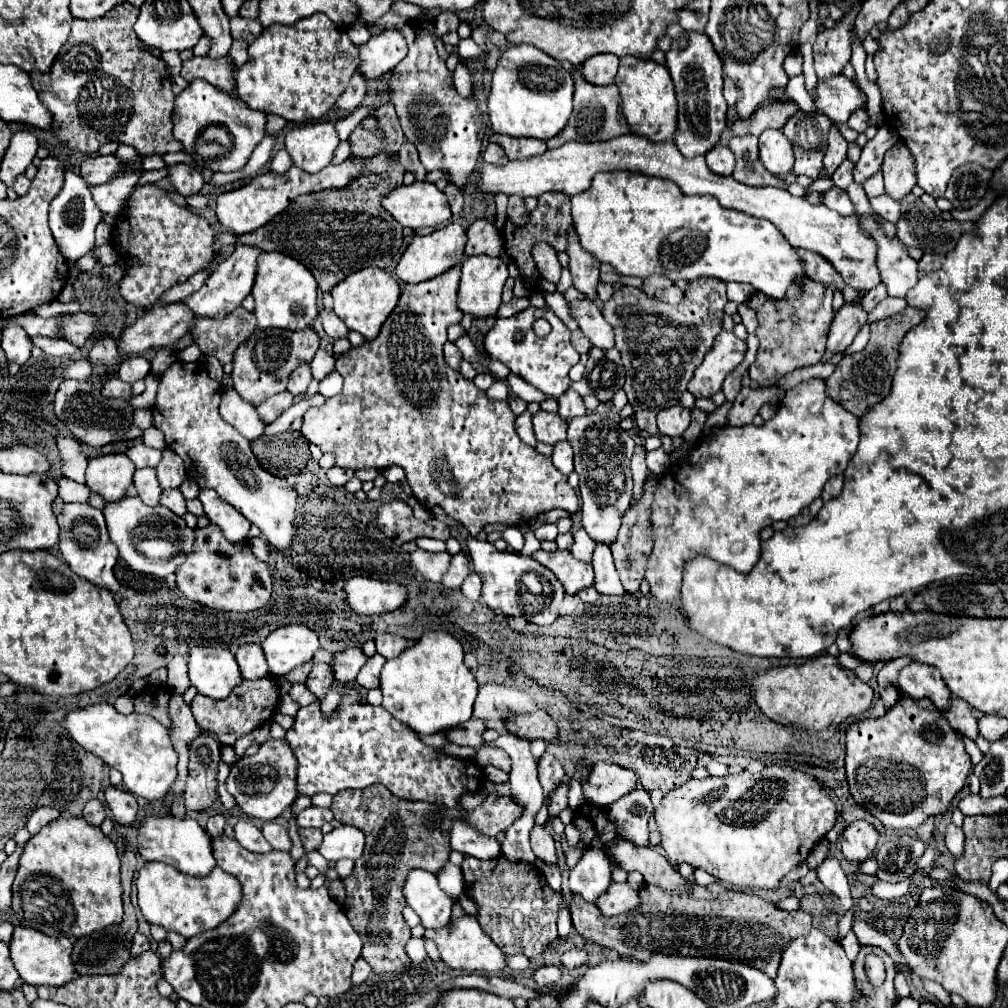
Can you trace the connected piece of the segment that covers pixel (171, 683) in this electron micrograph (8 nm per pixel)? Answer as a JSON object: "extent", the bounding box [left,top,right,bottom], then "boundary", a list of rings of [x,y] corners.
{"extent":[168,655,190,693],"boundary":[[[176,655],[176,657],[168,663],[168,689],[170,689],[172,693],[184,693],[188,685],[190,685],[188,661],[186,661],[186,657]]]}

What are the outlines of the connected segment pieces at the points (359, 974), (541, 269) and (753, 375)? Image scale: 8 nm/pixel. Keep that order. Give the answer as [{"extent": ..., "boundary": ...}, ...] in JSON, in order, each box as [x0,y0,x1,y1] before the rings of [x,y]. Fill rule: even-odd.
[{"extent":[352,957,372,985],"boundary":[[[360,957],[356,963],[354,963],[354,971],[352,971],[352,983],[354,985],[360,985],[360,983],[364,983],[364,979],[368,977],[372,973],[372,967]]]},{"extent":[532,243,560,283],"boundary":[[[538,243],[534,249],[532,249],[532,257],[534,257],[534,263],[538,267],[538,273],[548,279],[550,283],[558,283],[560,279],[560,263],[558,263],[558,257],[556,257],[556,251],[554,247],[550,247],[548,243]]]},{"extent":[748,283,834,387],"boundary":[[[804,283],[804,295],[798,299],[792,299],[796,295],[796,287],[788,291],[788,303],[772,303],[770,299],[764,299],[764,295],[754,293],[748,301],[748,307],[756,313],[758,319],[758,339],[760,339],[760,349],[758,349],[758,359],[750,367],[750,379],[758,381],[762,387],[768,387],[776,383],[780,377],[786,373],[816,365],[826,347],[826,337],[830,323],[834,319],[832,311],[832,289],[820,287],[820,283]]]}]

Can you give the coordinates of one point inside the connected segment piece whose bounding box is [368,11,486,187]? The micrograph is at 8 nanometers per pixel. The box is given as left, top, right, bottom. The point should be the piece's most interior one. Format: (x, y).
(447, 129)

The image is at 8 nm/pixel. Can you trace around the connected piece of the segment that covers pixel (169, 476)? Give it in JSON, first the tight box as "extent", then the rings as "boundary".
{"extent":[156,449,186,489],"boundary":[[[164,449],[162,461],[156,467],[158,471],[158,483],[162,489],[172,489],[172,487],[180,487],[180,483],[186,477],[186,469],[184,469],[184,461],[172,453],[172,449]]]}

